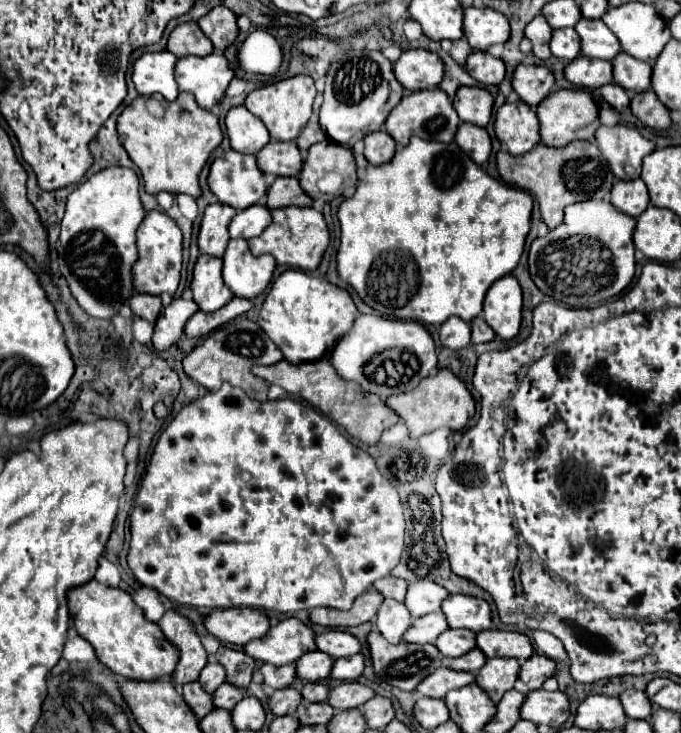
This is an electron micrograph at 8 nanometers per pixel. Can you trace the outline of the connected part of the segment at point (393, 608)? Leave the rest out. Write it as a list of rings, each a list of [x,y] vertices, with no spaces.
[[[385,599],[377,611],[375,625],[387,641],[401,643],[403,633],[411,627],[411,613],[407,613],[407,607],[403,603],[395,599]]]

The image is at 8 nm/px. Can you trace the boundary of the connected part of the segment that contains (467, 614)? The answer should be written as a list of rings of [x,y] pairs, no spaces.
[[[449,595],[441,611],[447,617],[449,627],[453,629],[471,629],[475,633],[491,627],[491,607],[485,599],[469,597],[469,595]]]

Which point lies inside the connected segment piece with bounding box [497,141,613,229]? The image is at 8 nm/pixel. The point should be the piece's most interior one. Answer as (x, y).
(555, 177)

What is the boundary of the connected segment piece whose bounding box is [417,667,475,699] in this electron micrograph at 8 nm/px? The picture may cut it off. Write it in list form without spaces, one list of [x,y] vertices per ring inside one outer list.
[[[441,667],[435,673],[431,673],[417,687],[417,693],[425,695],[425,697],[439,697],[439,699],[443,699],[447,695],[447,691],[471,685],[473,679],[475,679],[475,673],[463,673],[463,671],[453,671],[453,669]]]

